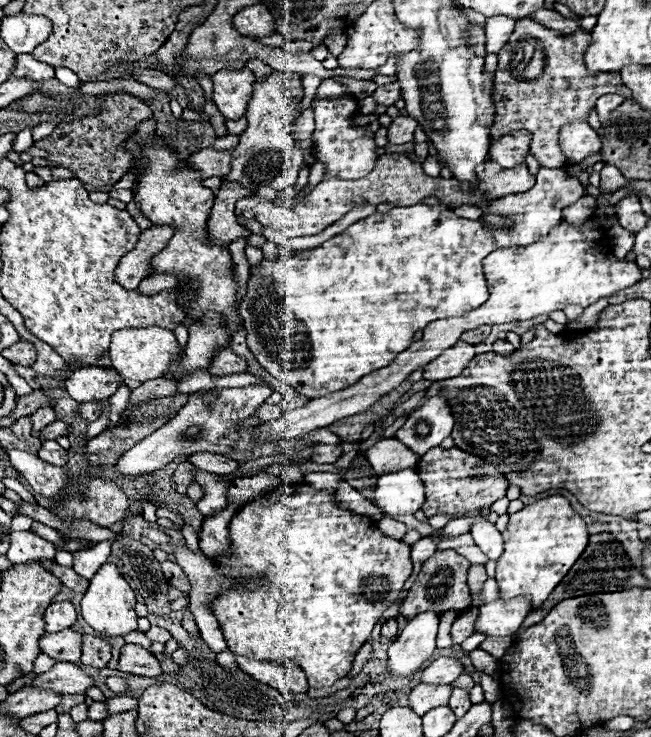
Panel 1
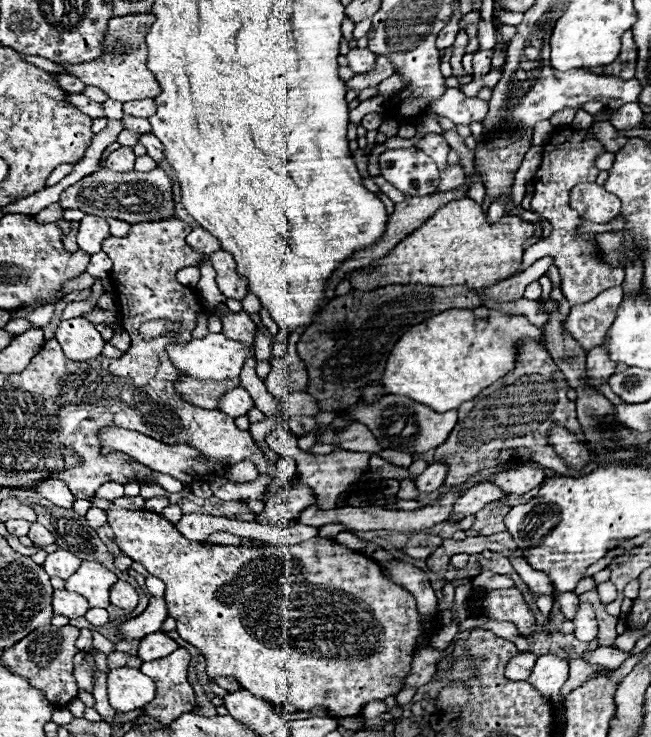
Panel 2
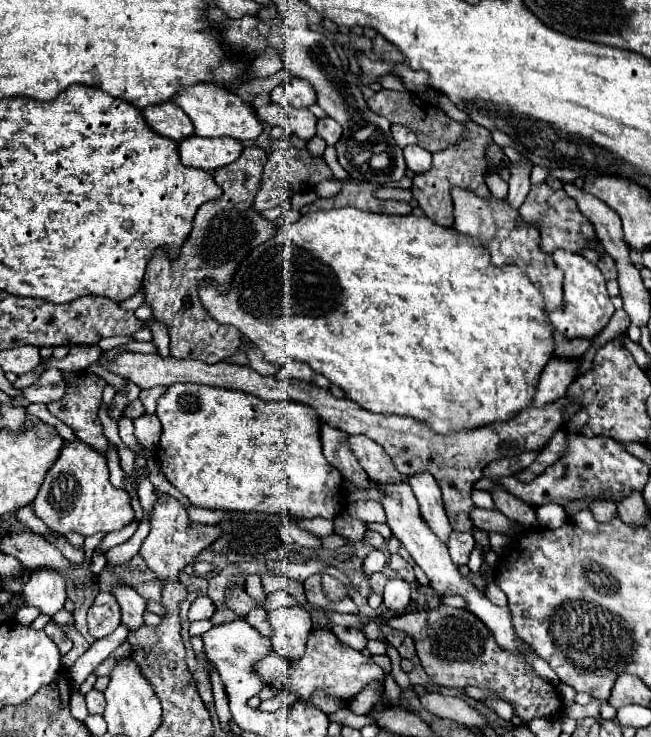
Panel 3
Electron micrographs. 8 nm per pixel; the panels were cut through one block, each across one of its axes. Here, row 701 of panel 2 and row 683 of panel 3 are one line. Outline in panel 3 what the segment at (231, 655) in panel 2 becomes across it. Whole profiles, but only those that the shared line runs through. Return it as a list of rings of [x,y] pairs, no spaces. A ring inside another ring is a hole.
[[[320,626],[310,632],[304,656],[300,660],[288,662],[278,652],[272,650],[266,658],[254,664],[254,672],[266,686],[274,688],[276,692],[288,686],[296,694],[296,700],[304,704],[310,704],[310,698],[316,690],[324,690],[324,694],[340,702],[350,702],[366,686],[370,686],[372,682],[380,682],[386,676],[376,662],[362,656],[362,652],[342,644],[330,628],[320,628]]]

